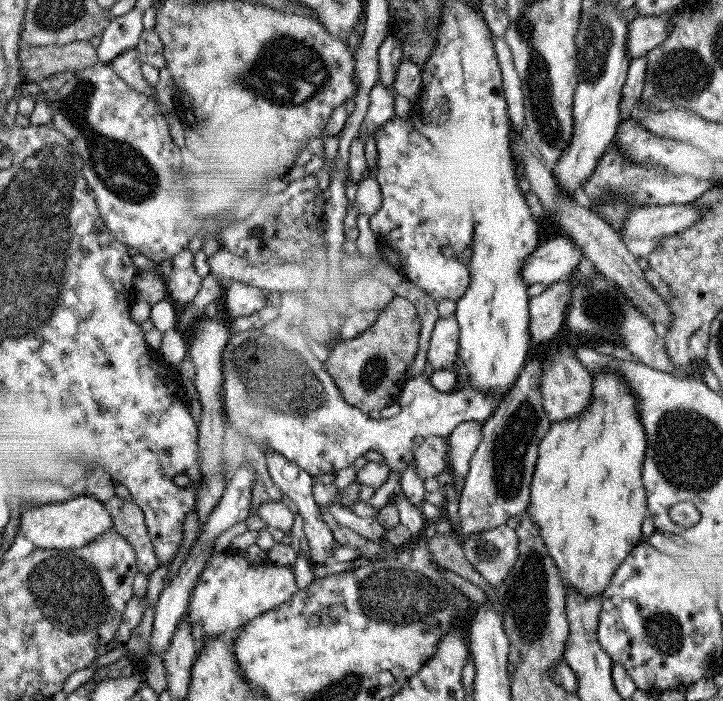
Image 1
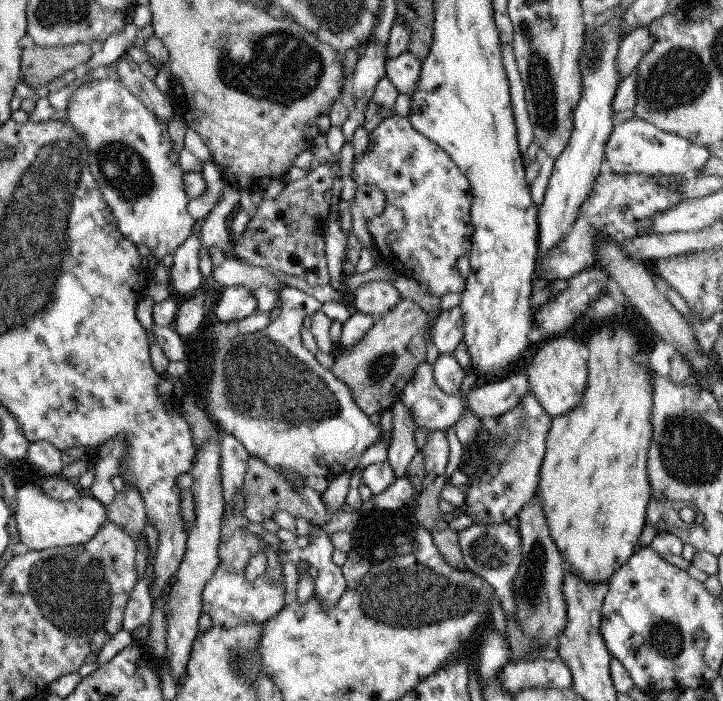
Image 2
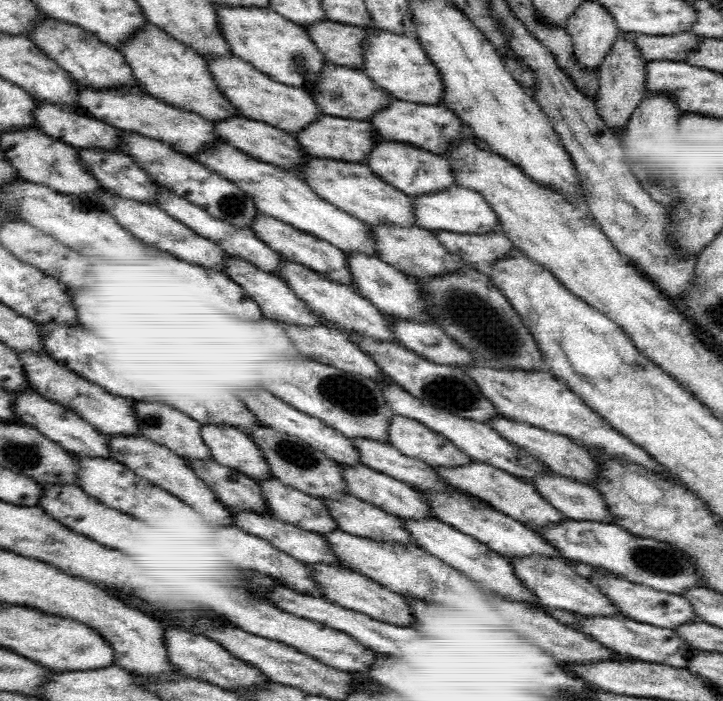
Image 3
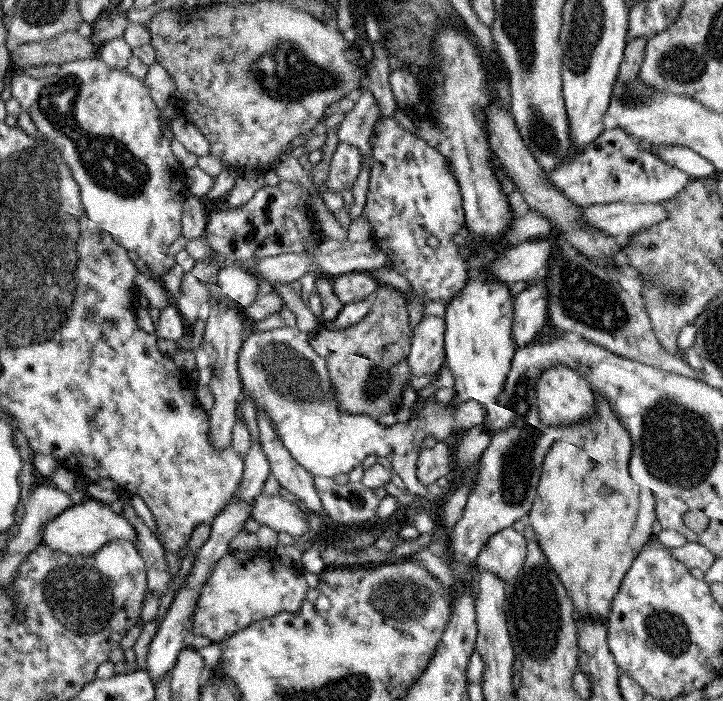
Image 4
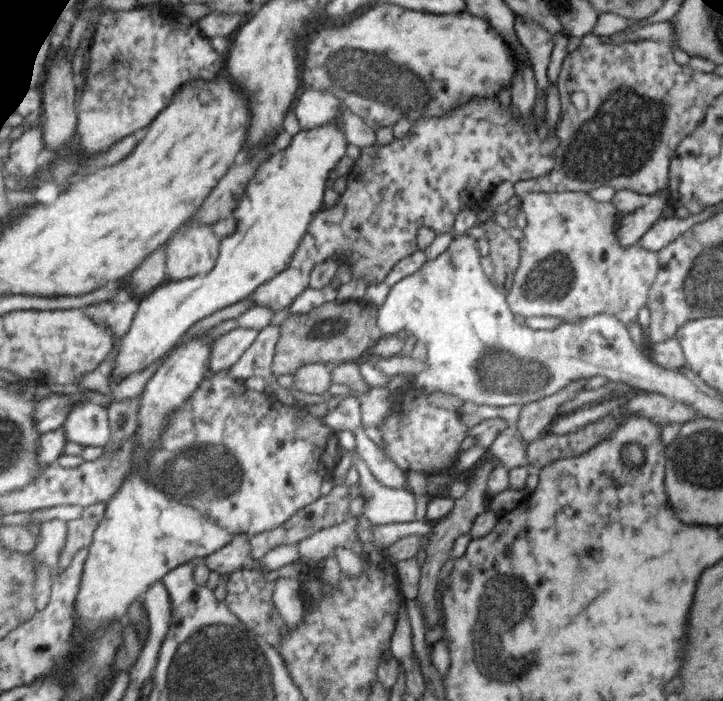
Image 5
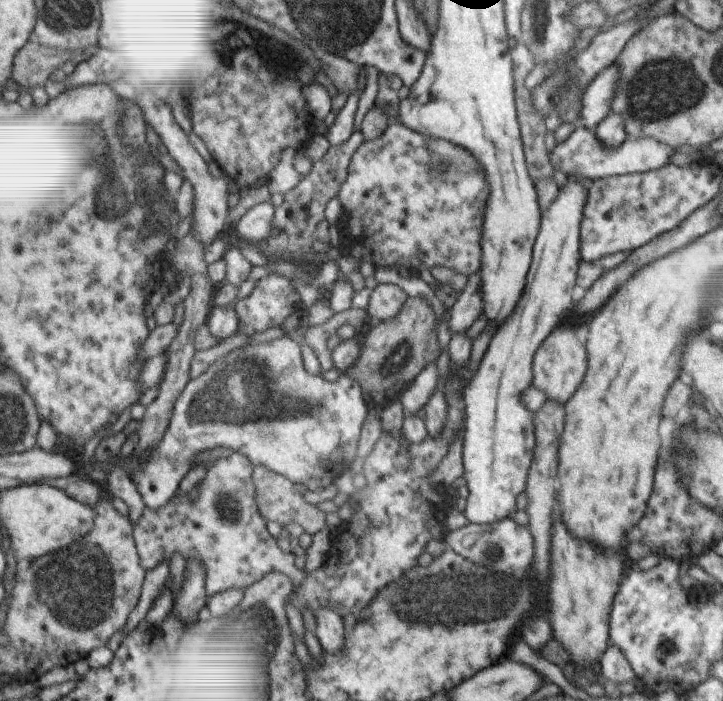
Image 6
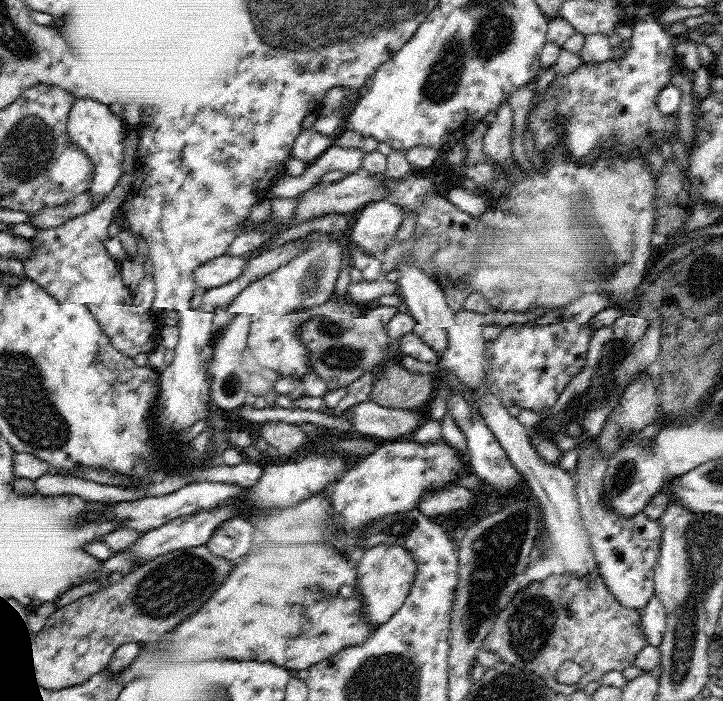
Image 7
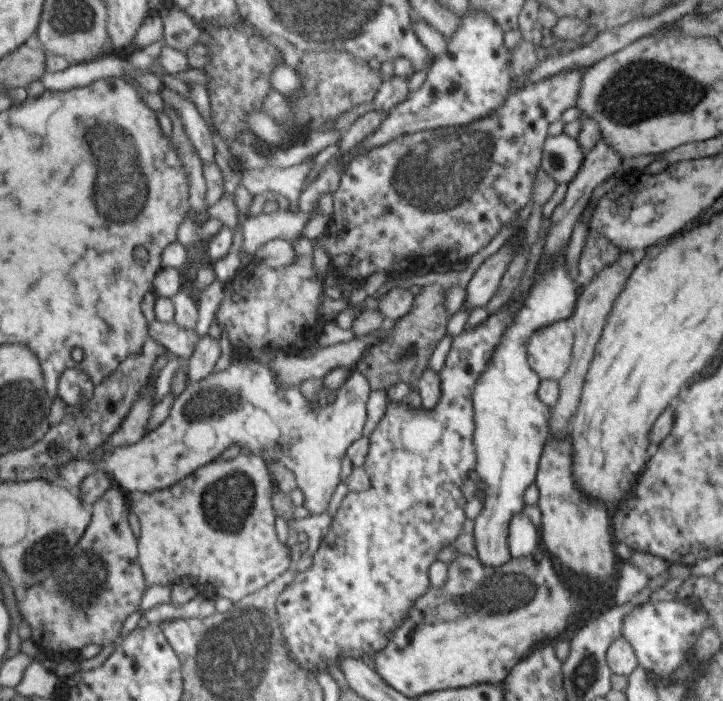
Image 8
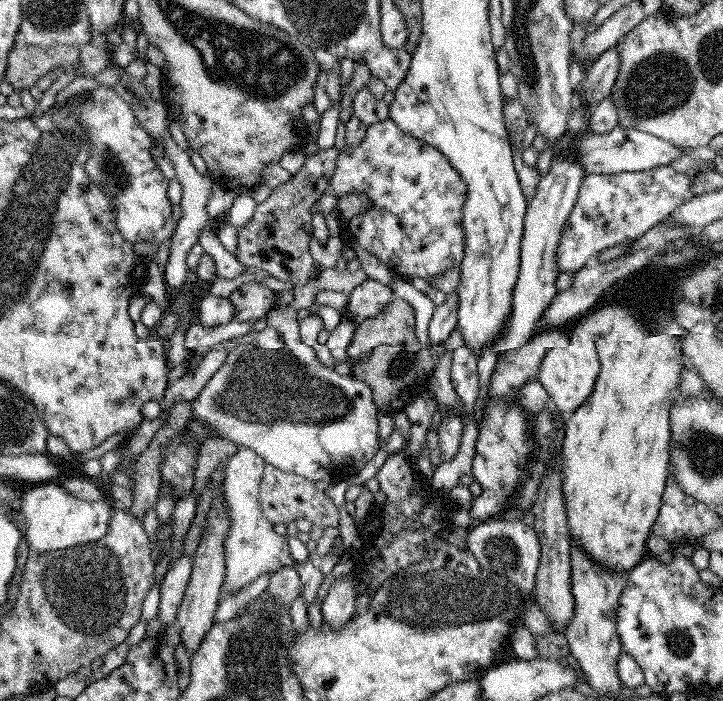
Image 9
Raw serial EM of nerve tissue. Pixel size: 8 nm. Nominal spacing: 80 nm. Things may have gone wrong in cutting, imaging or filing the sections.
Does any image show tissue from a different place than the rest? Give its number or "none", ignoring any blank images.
3

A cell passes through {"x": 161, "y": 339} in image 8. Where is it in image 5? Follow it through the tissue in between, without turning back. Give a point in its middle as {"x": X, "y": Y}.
{"x": 510, "y": 447}

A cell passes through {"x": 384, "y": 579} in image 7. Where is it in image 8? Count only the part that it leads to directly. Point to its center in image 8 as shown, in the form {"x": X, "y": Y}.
{"x": 548, "y": 353}

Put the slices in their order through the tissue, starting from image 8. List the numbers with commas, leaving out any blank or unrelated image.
8, 5, 6, 9, 2, 1, 4, 7

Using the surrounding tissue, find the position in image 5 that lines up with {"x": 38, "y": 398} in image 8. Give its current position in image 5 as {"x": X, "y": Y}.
{"x": 669, "y": 461}

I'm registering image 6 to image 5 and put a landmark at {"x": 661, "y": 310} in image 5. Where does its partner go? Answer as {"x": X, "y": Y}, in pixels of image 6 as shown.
{"x": 116, "y": 527}

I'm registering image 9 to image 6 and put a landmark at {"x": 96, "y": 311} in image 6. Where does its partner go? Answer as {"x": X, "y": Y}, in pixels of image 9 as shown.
{"x": 83, "y": 311}

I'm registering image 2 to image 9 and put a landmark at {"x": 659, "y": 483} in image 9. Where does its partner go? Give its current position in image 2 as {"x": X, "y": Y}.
{"x": 646, "y": 483}

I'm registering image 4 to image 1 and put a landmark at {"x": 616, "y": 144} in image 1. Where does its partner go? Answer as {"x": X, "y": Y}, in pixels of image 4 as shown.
{"x": 606, "y": 139}

